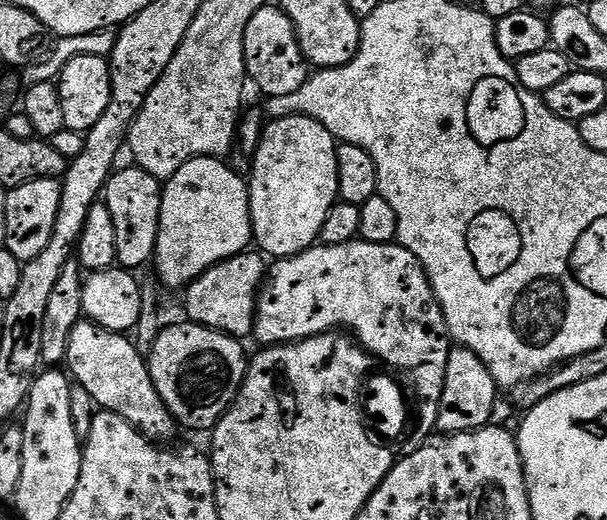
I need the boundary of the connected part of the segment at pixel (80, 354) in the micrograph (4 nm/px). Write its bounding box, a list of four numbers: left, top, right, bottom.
[65,321,176,442]

